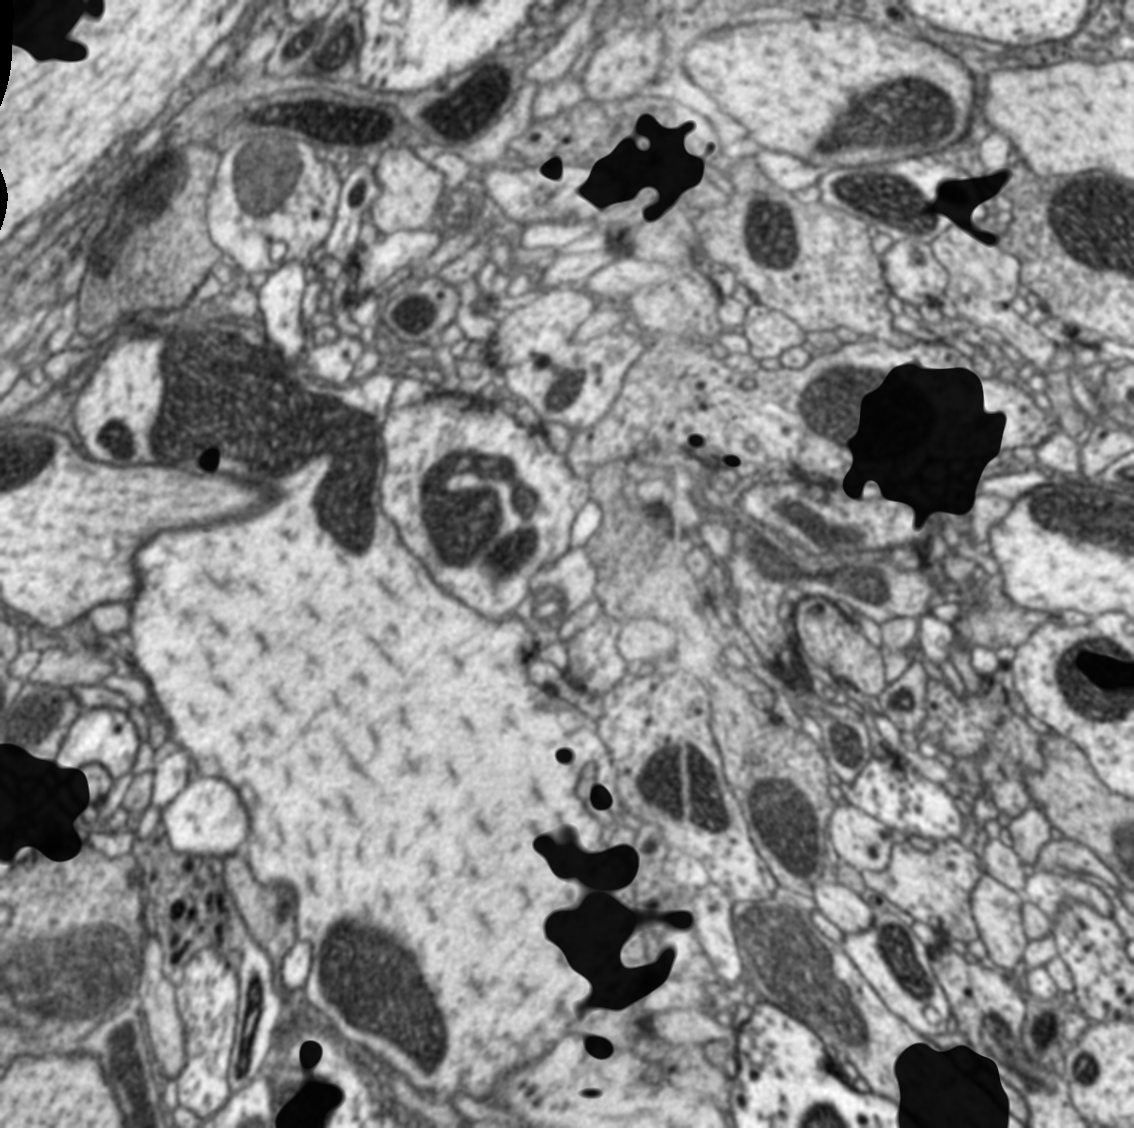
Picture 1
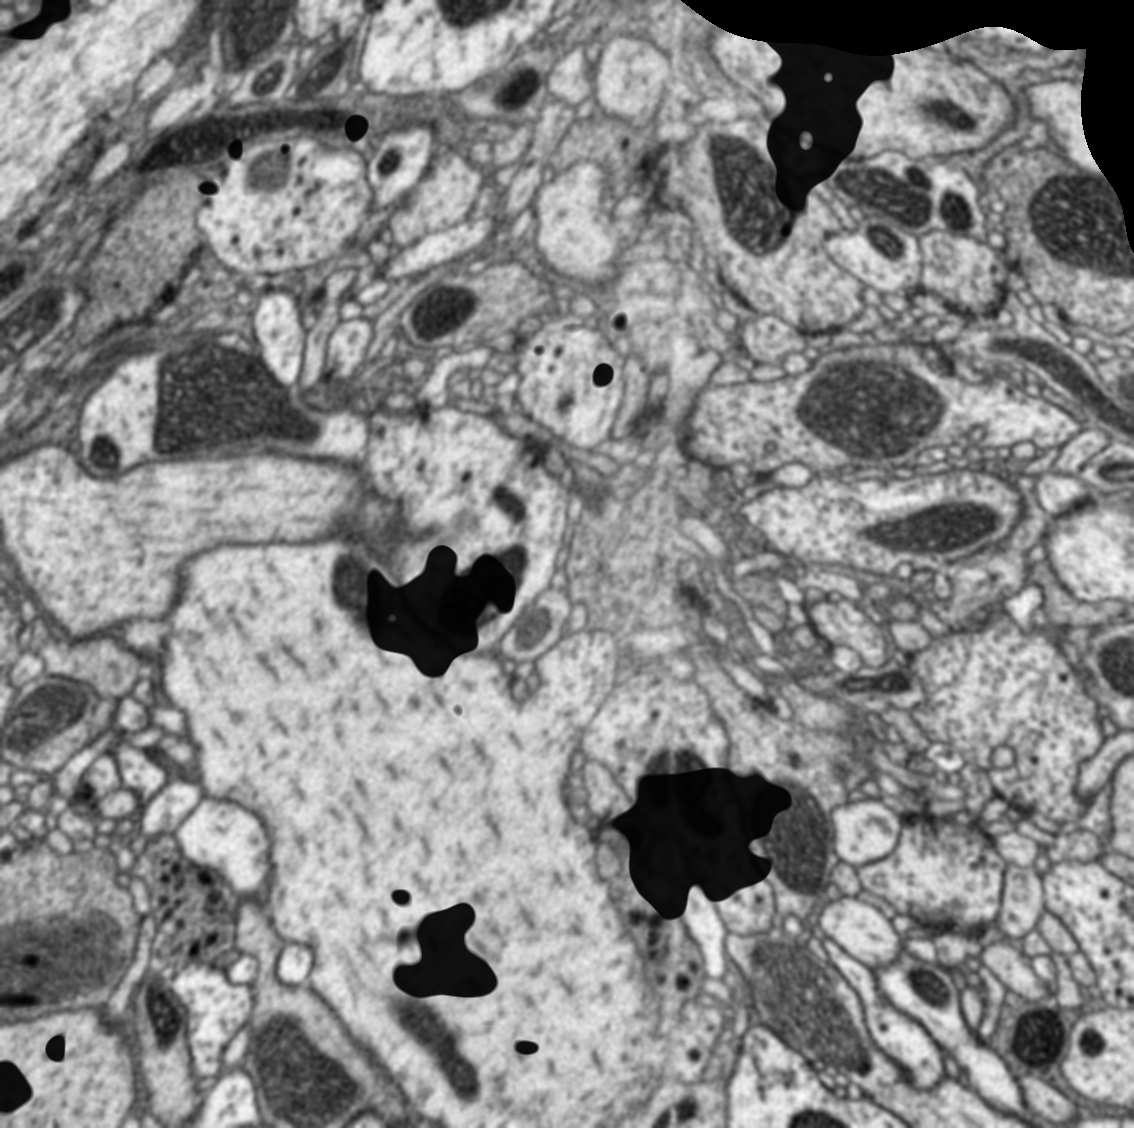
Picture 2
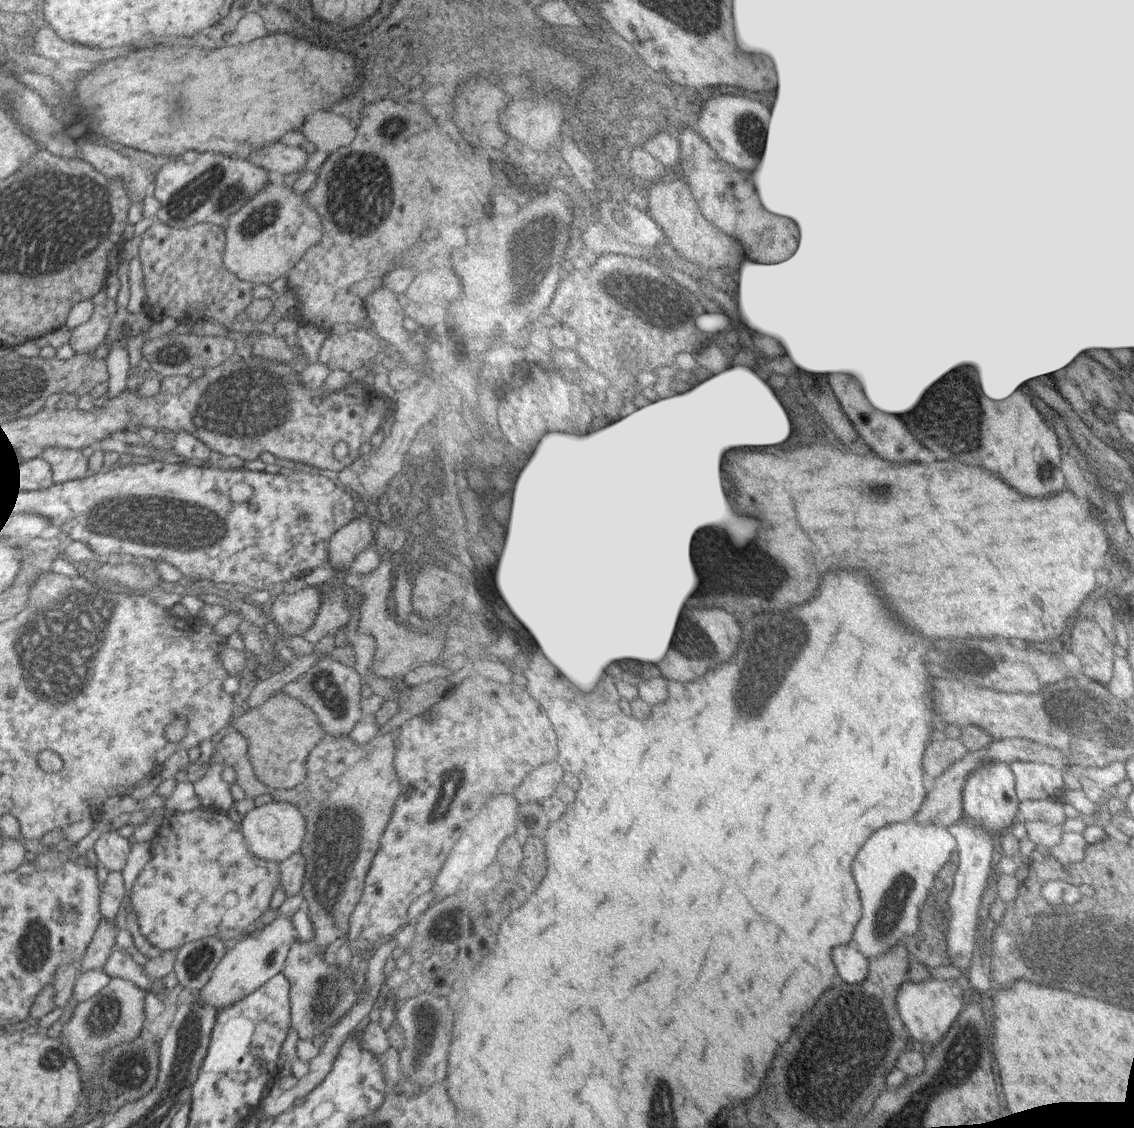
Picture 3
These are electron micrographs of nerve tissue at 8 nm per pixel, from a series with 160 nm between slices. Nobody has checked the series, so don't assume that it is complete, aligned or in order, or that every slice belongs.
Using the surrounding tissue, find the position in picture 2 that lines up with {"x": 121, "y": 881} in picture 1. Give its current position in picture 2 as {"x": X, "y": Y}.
{"x": 116, "y": 867}

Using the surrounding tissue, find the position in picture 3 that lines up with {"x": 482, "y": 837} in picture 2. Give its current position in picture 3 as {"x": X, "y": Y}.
{"x": 660, "y": 834}

